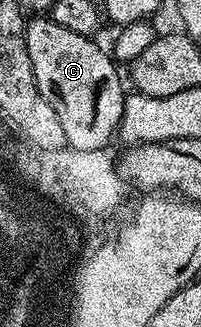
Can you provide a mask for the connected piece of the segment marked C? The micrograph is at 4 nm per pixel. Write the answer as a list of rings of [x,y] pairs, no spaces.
[[[33,17],[25,25],[25,44],[27,57],[31,57],[31,65],[35,73],[35,85],[39,85],[39,93],[55,109],[55,117],[63,124],[63,137],[66,144],[74,151],[97,151],[108,148],[109,142],[118,134],[127,88],[121,84],[118,64],[112,54],[105,51],[88,35],[71,33],[71,29],[63,29],[63,25],[55,25],[48,17]]]

